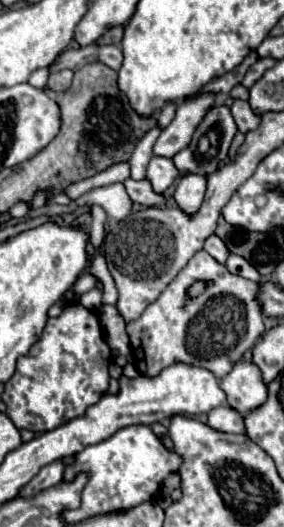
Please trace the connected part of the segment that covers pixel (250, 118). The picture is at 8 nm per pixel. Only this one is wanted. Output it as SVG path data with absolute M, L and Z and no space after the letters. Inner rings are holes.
M236 99L234 105L232 105L232 117L234 117L236 125L238 125L238 131L242 131L242 133L254 131L254 129L260 125L258 115L252 113L248 101L240 101L240 99Z

